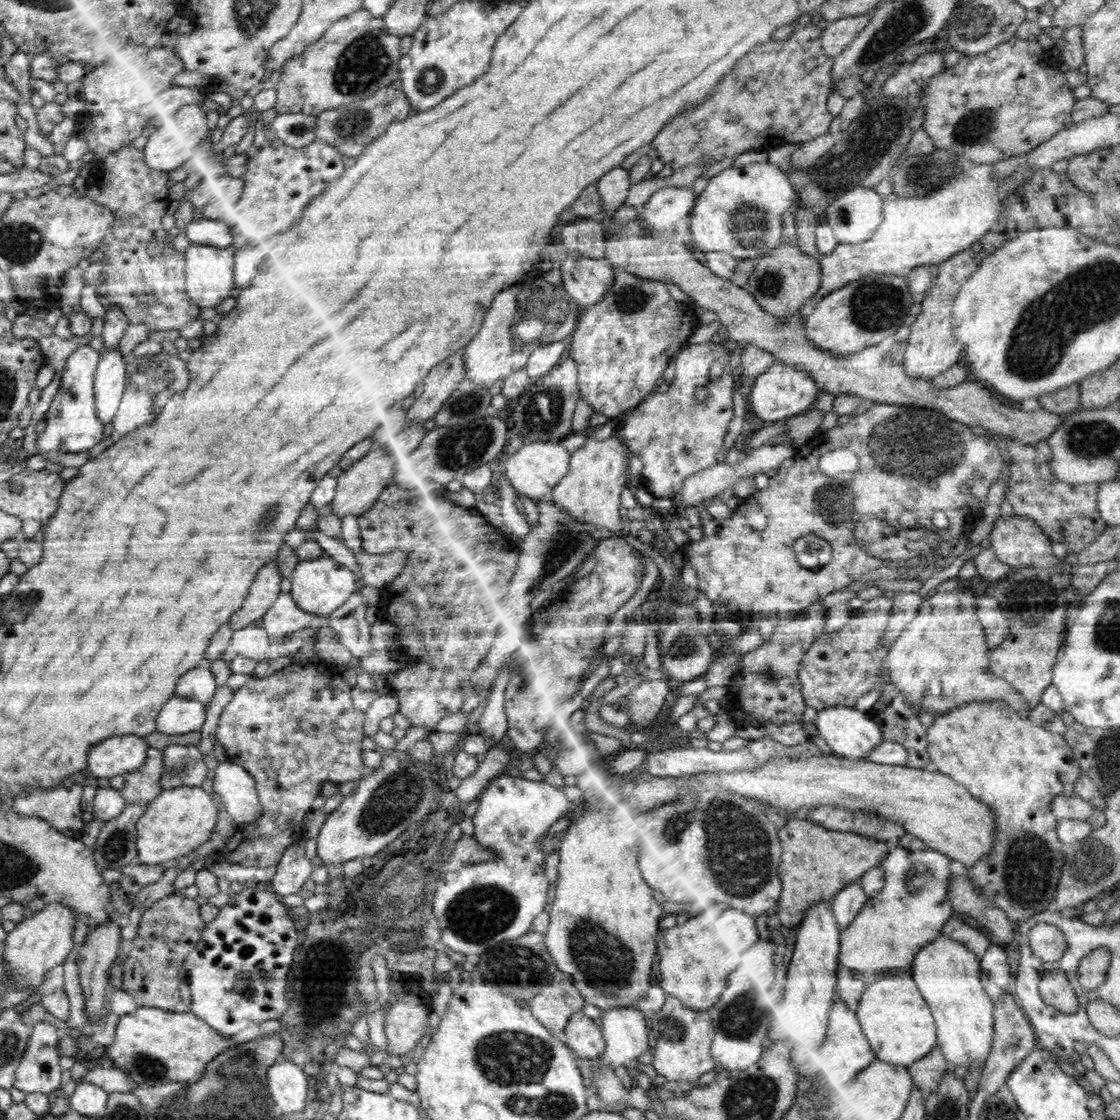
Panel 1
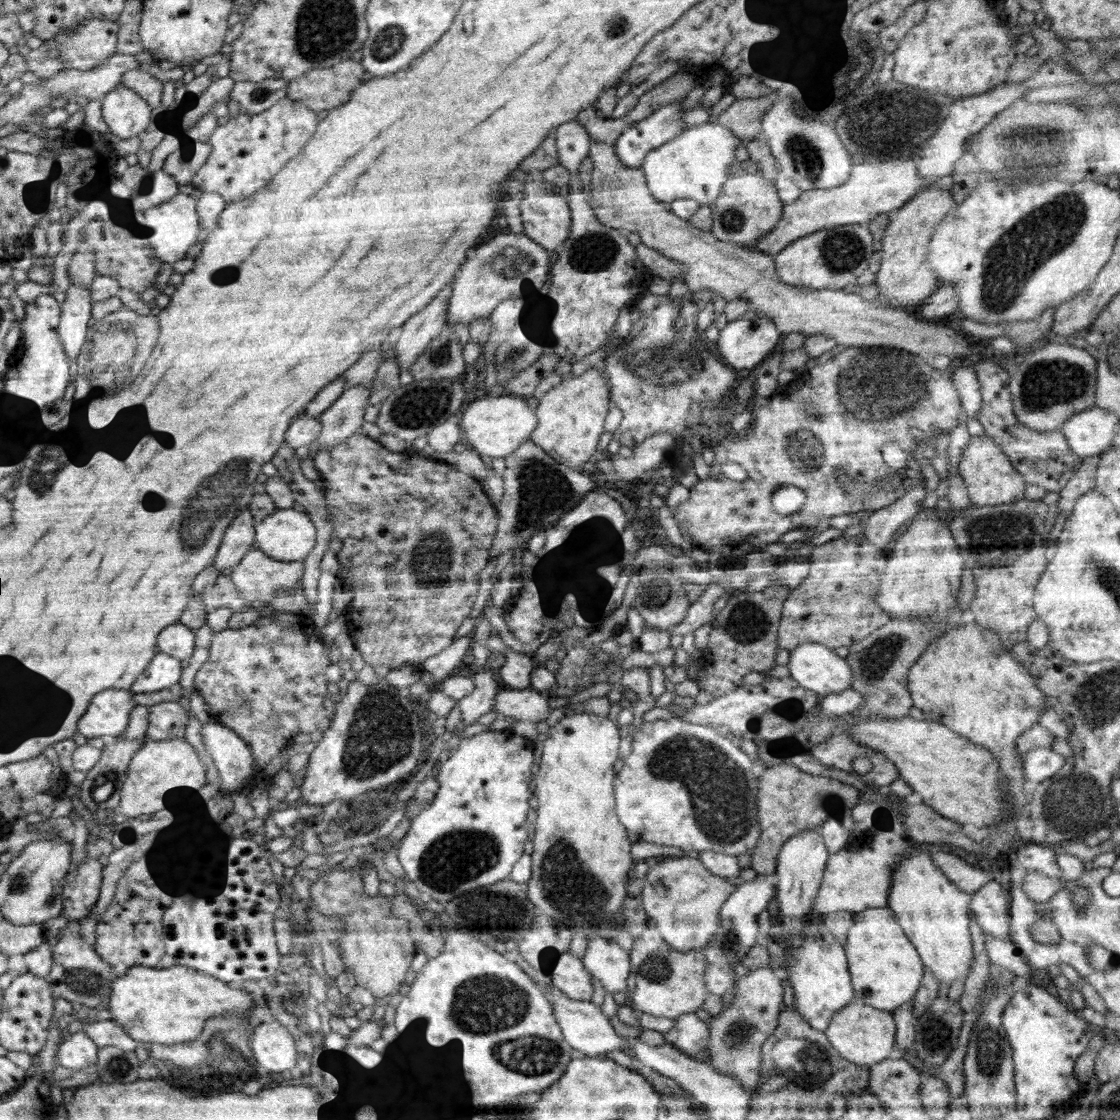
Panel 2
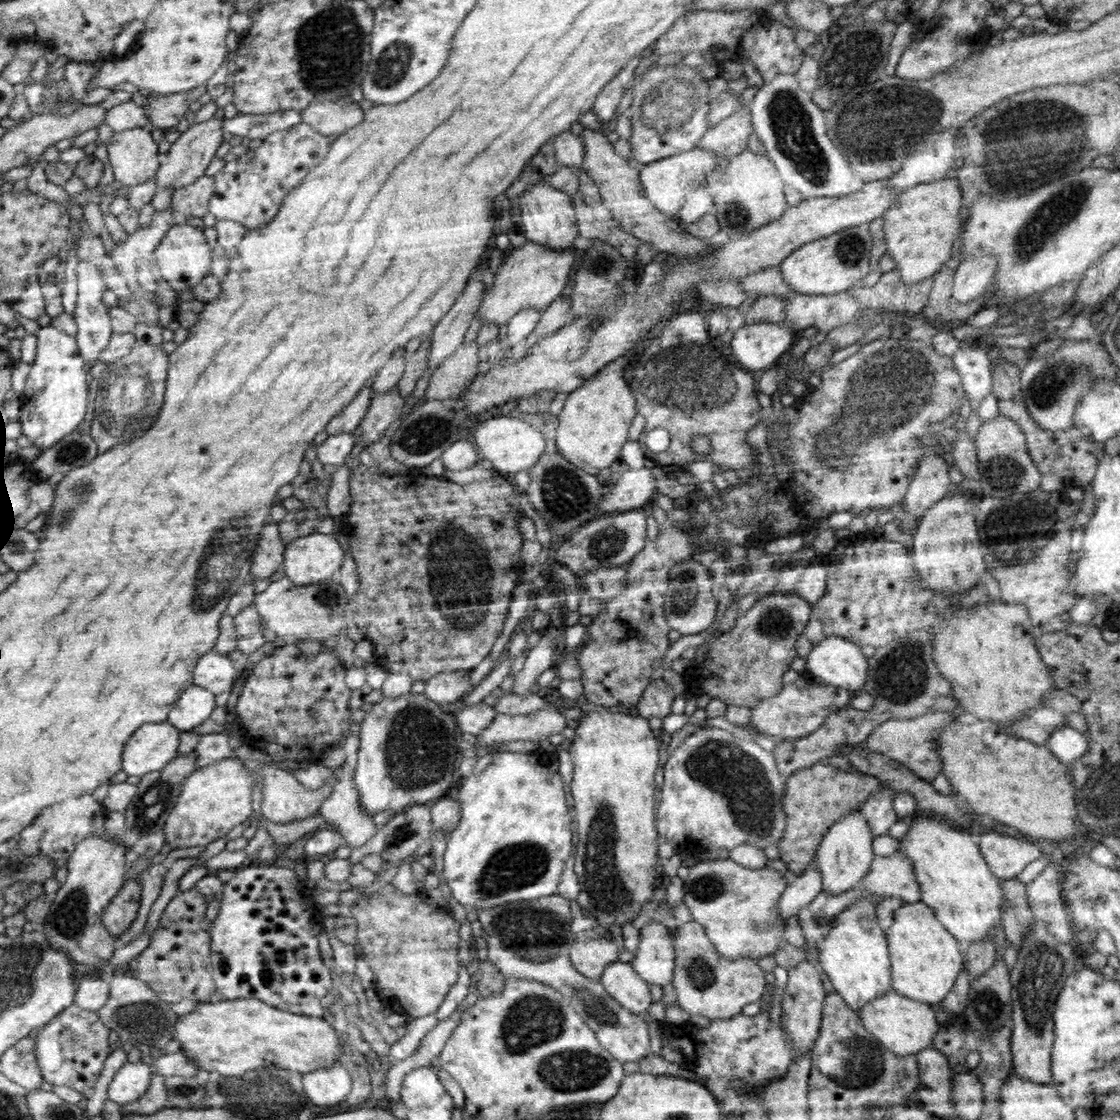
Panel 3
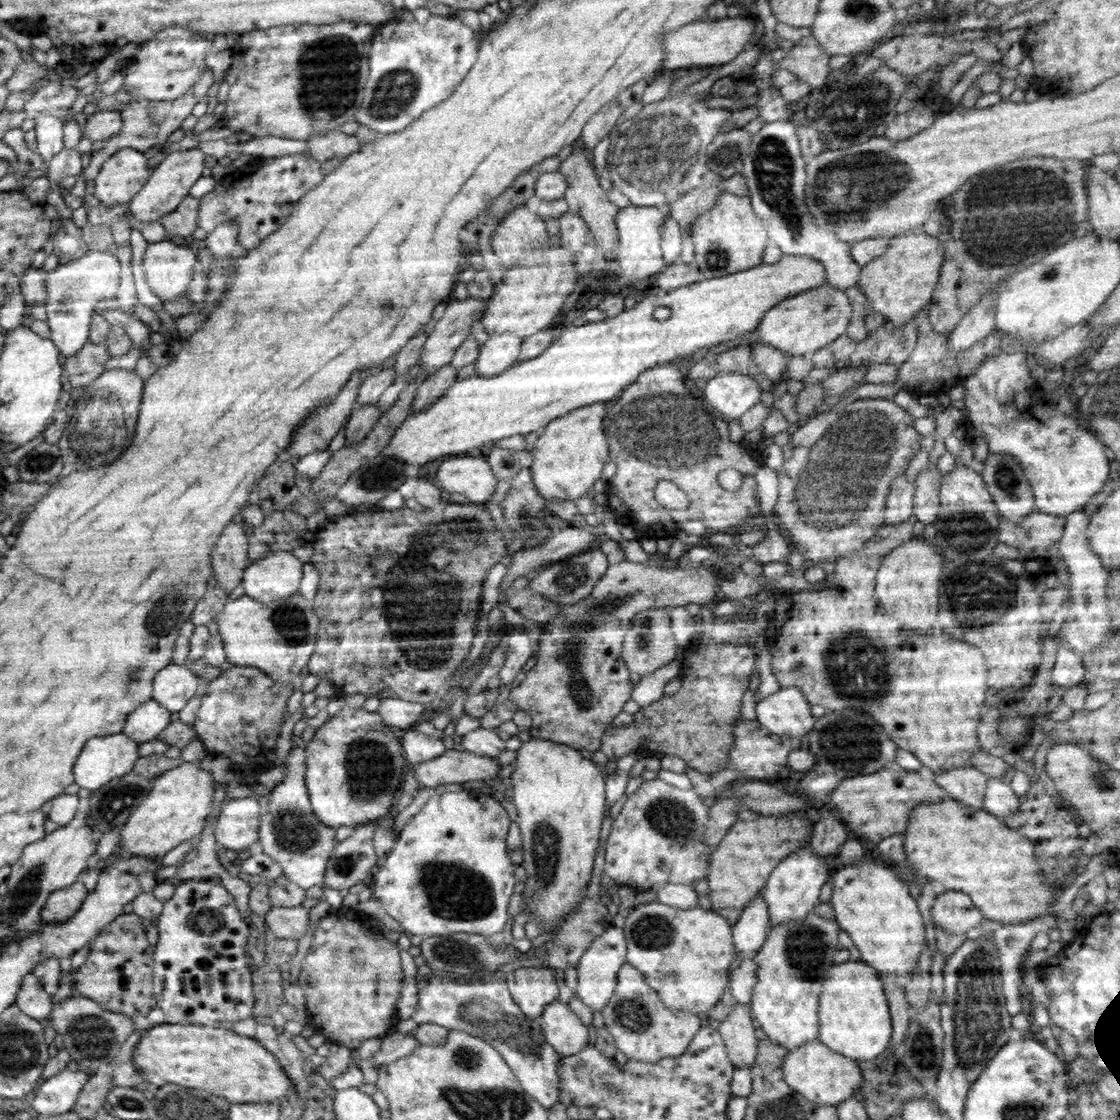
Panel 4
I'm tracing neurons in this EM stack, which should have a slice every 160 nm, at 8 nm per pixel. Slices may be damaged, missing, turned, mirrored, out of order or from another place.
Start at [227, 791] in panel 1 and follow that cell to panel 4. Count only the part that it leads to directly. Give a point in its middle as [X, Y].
[239, 826]

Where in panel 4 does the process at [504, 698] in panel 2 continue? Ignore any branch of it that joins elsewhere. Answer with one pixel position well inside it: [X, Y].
[455, 767]

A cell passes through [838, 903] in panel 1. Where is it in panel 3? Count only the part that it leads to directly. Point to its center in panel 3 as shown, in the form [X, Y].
[879, 811]

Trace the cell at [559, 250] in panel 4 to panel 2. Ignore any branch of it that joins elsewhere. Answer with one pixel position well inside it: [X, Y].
[513, 266]

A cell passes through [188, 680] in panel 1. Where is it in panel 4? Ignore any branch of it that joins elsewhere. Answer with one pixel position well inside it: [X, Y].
[174, 687]

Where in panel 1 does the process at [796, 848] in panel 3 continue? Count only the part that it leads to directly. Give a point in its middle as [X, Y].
[816, 863]

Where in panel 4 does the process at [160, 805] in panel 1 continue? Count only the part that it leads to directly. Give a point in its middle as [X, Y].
[176, 811]

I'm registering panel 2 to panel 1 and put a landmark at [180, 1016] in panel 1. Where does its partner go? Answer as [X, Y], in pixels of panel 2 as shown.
[162, 973]

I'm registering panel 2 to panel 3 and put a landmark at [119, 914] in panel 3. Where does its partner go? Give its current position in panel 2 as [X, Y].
[77, 877]

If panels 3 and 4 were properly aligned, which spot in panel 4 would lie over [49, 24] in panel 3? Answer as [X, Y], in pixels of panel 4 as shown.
[44, 32]

